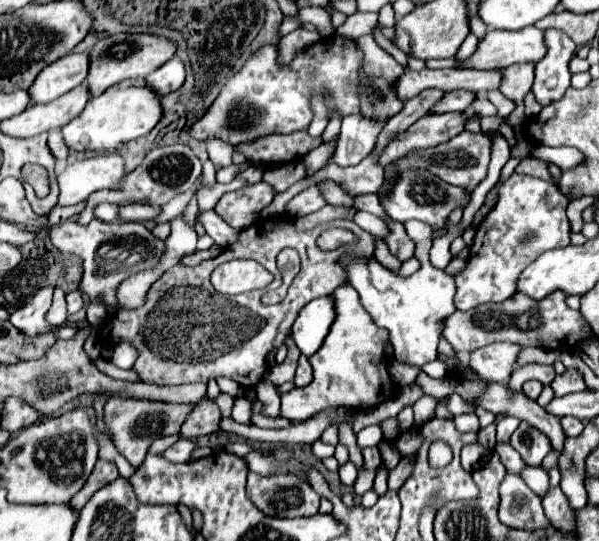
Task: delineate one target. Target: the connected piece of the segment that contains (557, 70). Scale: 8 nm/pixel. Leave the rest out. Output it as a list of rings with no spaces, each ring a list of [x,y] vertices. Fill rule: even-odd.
[[[558,30],[544,32],[544,42],[548,44],[548,56],[536,64],[536,76],[532,92],[540,106],[560,100],[570,86],[570,60],[574,58],[576,44]]]

